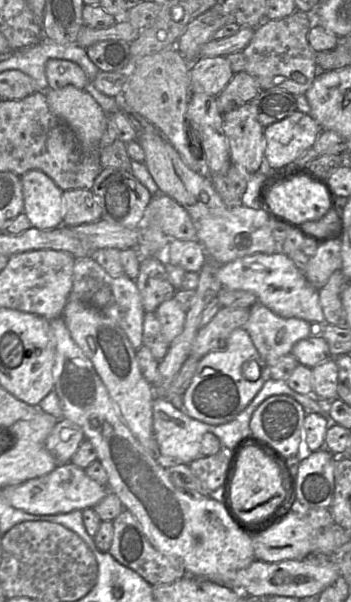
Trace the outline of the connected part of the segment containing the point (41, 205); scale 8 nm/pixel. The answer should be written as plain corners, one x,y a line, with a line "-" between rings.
31,170
20,176
24,209
32,227
40,230
51,230
63,224
63,192
39,170

